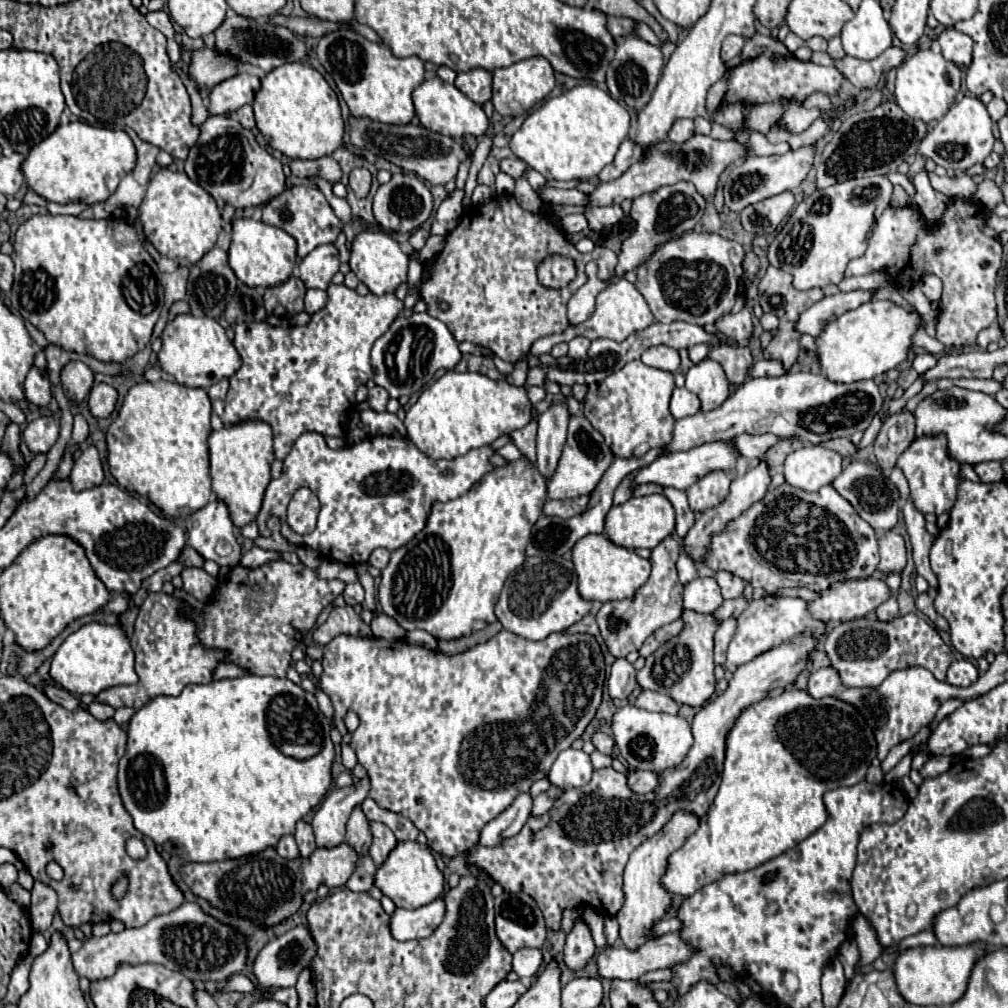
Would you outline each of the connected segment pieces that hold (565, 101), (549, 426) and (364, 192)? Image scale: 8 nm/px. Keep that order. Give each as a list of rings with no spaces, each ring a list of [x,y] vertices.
[[[584,84],[584,86],[574,86],[572,90],[568,90],[560,96],[554,96],[554,98],[546,100],[544,104],[540,104],[538,108],[534,108],[526,116],[520,130],[512,136],[510,150],[520,160],[524,160],[530,168],[534,168],[536,172],[540,172],[546,178],[552,178],[552,180],[590,180],[590,178],[598,176],[600,170],[614,160],[618,146],[628,136],[628,128],[630,128],[628,110],[622,104],[618,104],[608,92],[600,90],[598,86]]]
[[[554,402],[540,418],[538,418],[538,440],[536,440],[536,452],[538,452],[538,470],[544,478],[550,478],[556,470],[564,440],[566,440],[566,428],[568,428],[570,412],[566,402]]]
[[[354,168],[350,172],[350,188],[354,190],[354,194],[358,198],[366,198],[370,192],[370,184],[372,184],[372,174],[366,168]]]

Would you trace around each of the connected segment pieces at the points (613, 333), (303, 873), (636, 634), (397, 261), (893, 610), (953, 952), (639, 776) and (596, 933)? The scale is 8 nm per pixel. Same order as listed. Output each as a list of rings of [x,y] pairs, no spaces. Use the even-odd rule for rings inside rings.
[[[626,278],[610,284],[608,288],[604,288],[598,296],[596,296],[596,310],[594,314],[582,322],[582,324],[576,324],[576,326],[568,326],[562,334],[552,334],[552,336],[546,336],[546,338],[540,338],[538,342],[534,342],[532,346],[532,354],[538,356],[538,354],[548,354],[552,350],[552,346],[560,344],[560,342],[570,342],[574,336],[584,336],[588,340],[596,340],[596,338],[610,338],[610,340],[616,340],[616,342],[622,342],[626,340],[630,334],[638,332],[638,330],[644,330],[646,326],[650,326],[654,322],[654,316],[648,308],[648,302],[644,300],[644,296],[638,292],[638,288],[634,284],[630,284]]]
[[[346,842],[334,848],[316,848],[308,858],[298,856],[296,860],[286,860],[274,848],[266,848],[236,860],[208,864],[186,862],[180,866],[180,876],[194,896],[224,914],[246,918],[258,928],[272,928],[298,912],[308,890],[316,890],[320,884],[328,888],[344,886],[354,872],[354,862],[356,852]]]
[[[674,536],[664,538],[650,556],[652,564],[652,574],[648,582],[636,592],[634,598],[630,600],[620,600],[620,602],[606,602],[596,614],[600,634],[616,658],[626,658],[632,650],[640,650],[644,640],[658,630],[660,626],[666,626],[682,616],[682,584],[678,582],[676,574],[676,560],[680,554],[680,544]]]
[[[362,230],[354,236],[350,248],[350,270],[364,282],[372,294],[380,296],[386,292],[394,292],[402,282],[406,282],[408,256],[402,252],[400,244],[382,230]]]
[[[890,596],[882,606],[878,606],[876,608],[876,616],[878,616],[878,620],[884,620],[884,622],[894,620],[898,616],[898,602],[896,602],[896,598]]]
[[[918,946],[908,948],[898,954],[894,962],[894,978],[898,992],[906,1002],[918,1006],[950,1006],[954,1004],[968,986],[968,976],[974,962],[984,956],[986,948],[982,946],[960,946],[960,948],[946,948],[946,946]]]
[[[636,770],[628,776],[628,786],[630,790],[634,790],[636,794],[648,794],[658,786],[658,776],[654,772],[646,772],[646,770]]]
[[[585,906],[579,907],[578,912],[590,928],[595,946],[597,948],[605,947],[607,941],[604,933],[604,916],[594,908]]]

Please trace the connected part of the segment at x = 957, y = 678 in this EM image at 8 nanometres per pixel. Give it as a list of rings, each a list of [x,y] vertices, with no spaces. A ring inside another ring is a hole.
[[[956,660],[952,662],[952,666],[948,668],[948,678],[946,682],[952,686],[970,686],[978,680],[978,670],[970,660]]]

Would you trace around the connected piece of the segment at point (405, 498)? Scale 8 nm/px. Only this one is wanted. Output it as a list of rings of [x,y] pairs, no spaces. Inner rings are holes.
[[[304,432],[292,446],[290,454],[284,458],[284,470],[280,474],[280,478],[272,480],[266,488],[264,494],[264,502],[260,508],[260,514],[256,518],[258,526],[260,526],[260,534],[262,536],[270,536],[270,530],[266,526],[266,520],[270,514],[278,516],[282,522],[282,536],[296,546],[308,546],[312,550],[316,550],[322,558],[344,558],[338,562],[344,564],[362,564],[368,560],[368,556],[372,554],[372,550],[376,548],[386,548],[386,550],[398,550],[400,546],[404,546],[406,542],[410,542],[426,524],[428,512],[432,502],[436,500],[454,500],[462,494],[466,494],[486,472],[492,470],[492,466],[488,464],[488,458],[494,454],[494,450],[490,446],[482,446],[476,450],[470,450],[464,456],[458,456],[454,460],[432,460],[426,454],[422,454],[408,438],[394,438],[394,436],[372,436],[372,438],[364,438],[358,444],[350,444],[338,450],[330,450],[324,442],[322,434],[316,432]],[[450,468],[452,474],[444,476],[444,470]],[[298,488],[310,488],[318,500],[320,500],[320,516],[318,516],[318,526],[314,532],[310,534],[296,534],[288,522],[286,522],[286,508],[290,498],[294,496],[294,492]]]

